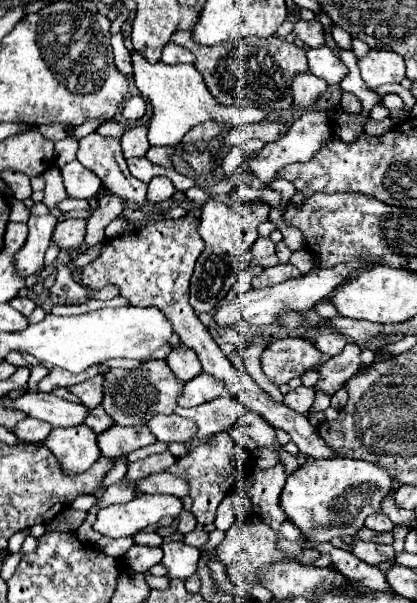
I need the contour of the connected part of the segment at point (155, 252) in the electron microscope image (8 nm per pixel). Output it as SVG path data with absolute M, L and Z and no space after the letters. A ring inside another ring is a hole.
M188 214L178 220L160 220L152 226L146 226L134 232L132 236L110 238L106 240L102 254L94 262L84 266L80 274L80 284L90 286L92 290L100 290L106 284L114 284L120 288L120 294L128 298L134 306L160 308L170 318L174 332L180 336L182 344L192 348L198 354L202 362L202 370L214 376L216 380L220 380L232 398L242 402L246 410L252 410L264 416L264 420L268 420L274 428L286 430L292 436L292 442L296 442L296 446L300 448L304 456L332 458L334 452L324 444L324 440L316 432L316 426L312 426L304 414L292 412L284 404L274 402L248 374L232 368L230 360L222 354L218 344L212 340L208 328L196 318L196 312L190 308L188 284L194 272L196 258L204 250L204 240L198 234L198 226L200 226L200 220Z

